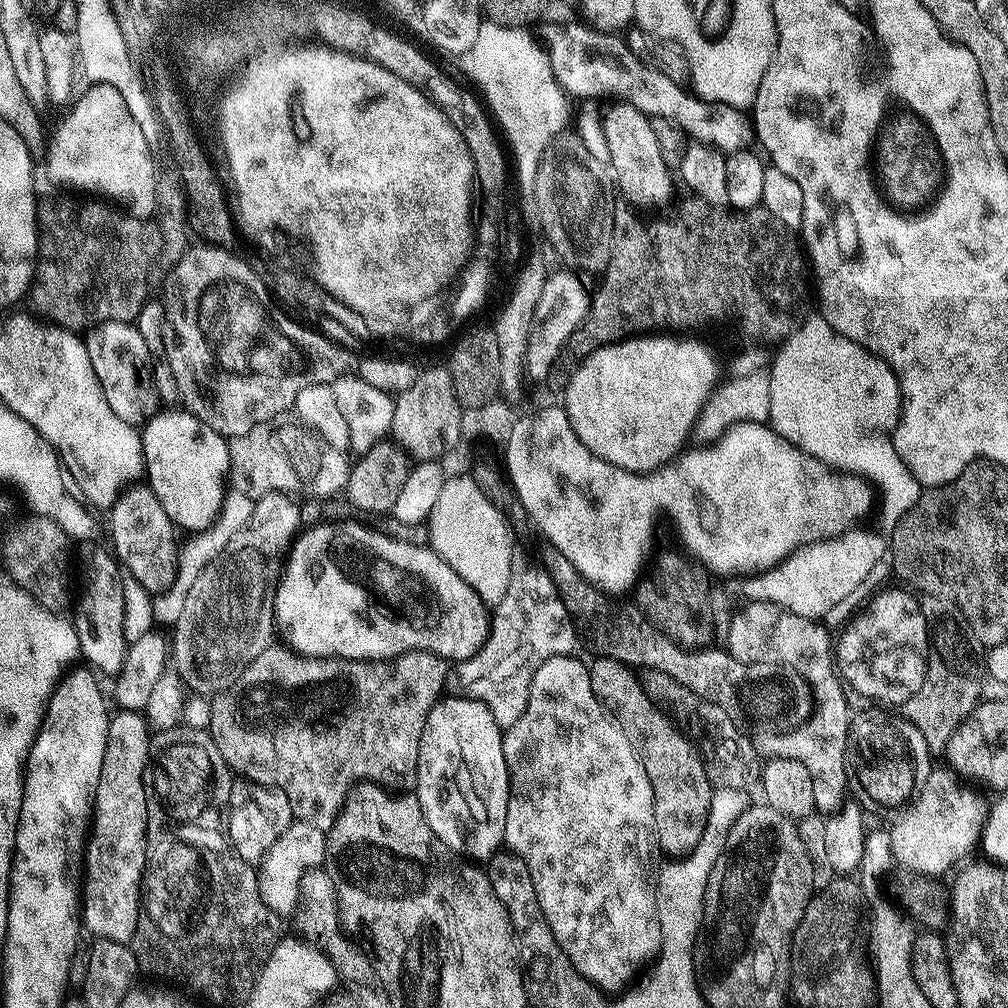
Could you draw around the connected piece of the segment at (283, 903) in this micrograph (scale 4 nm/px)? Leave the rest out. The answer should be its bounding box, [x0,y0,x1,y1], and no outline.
[258,822,326,918]

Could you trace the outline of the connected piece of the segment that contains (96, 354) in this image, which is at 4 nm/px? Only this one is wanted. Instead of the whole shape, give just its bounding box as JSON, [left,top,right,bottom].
[87,320,158,425]

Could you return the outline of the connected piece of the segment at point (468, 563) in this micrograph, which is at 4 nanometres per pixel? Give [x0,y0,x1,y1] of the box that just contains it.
[428,475,512,606]

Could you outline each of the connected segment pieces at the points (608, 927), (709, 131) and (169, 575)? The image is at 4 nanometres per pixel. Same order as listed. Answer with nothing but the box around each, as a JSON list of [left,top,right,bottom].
[[503,654,662,994],[630,75,754,154],[110,483,178,594]]

